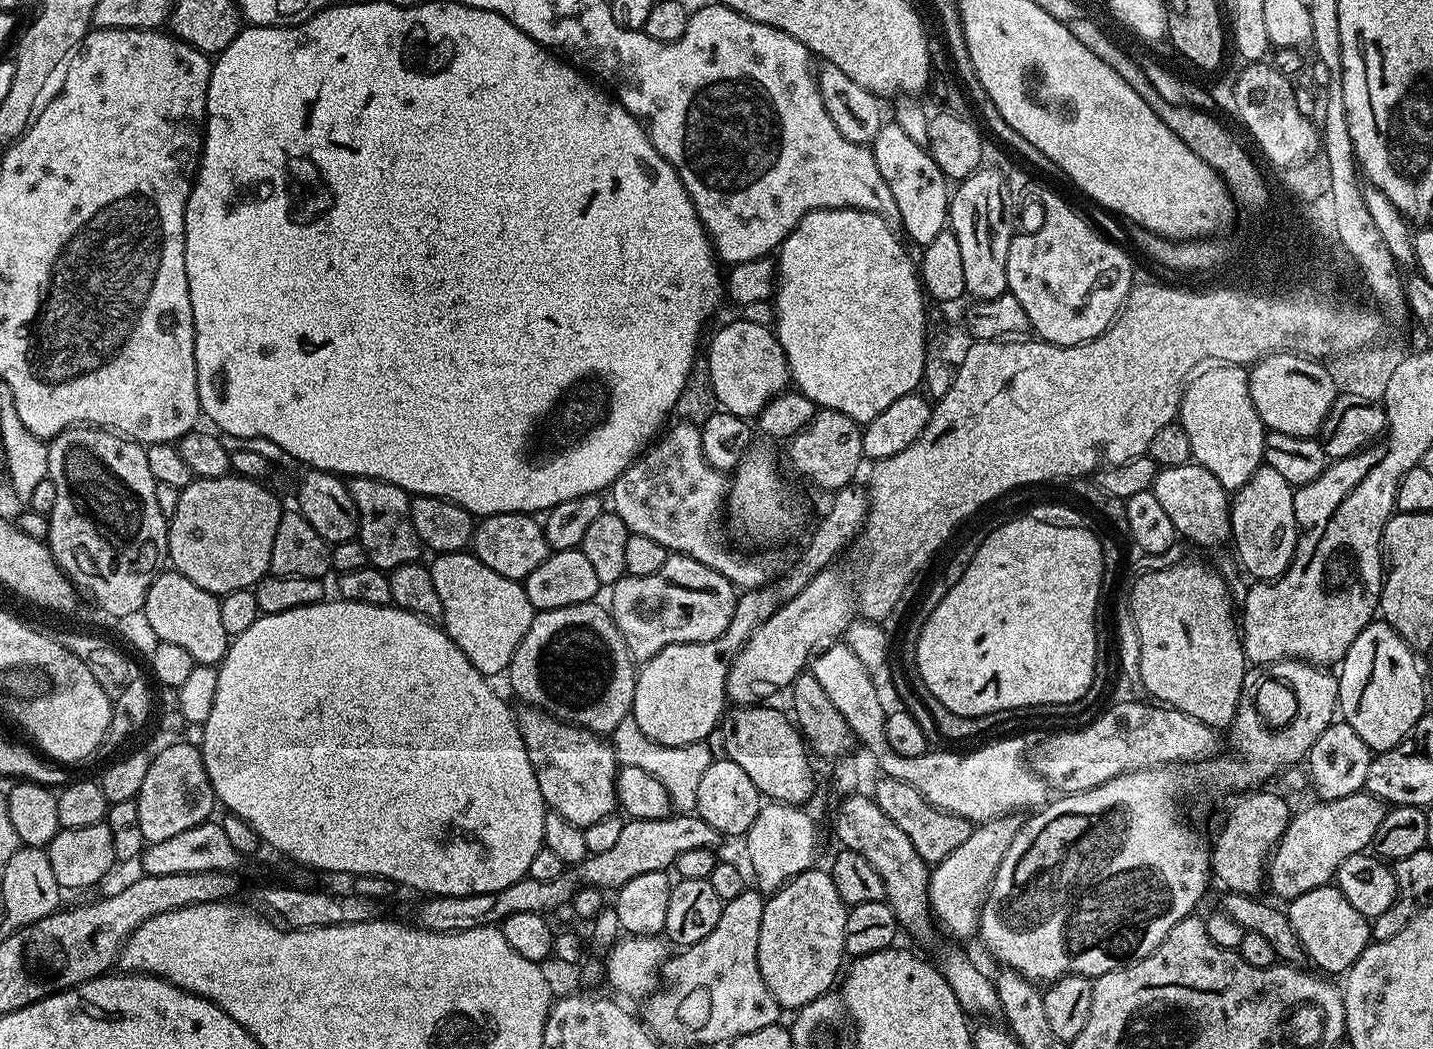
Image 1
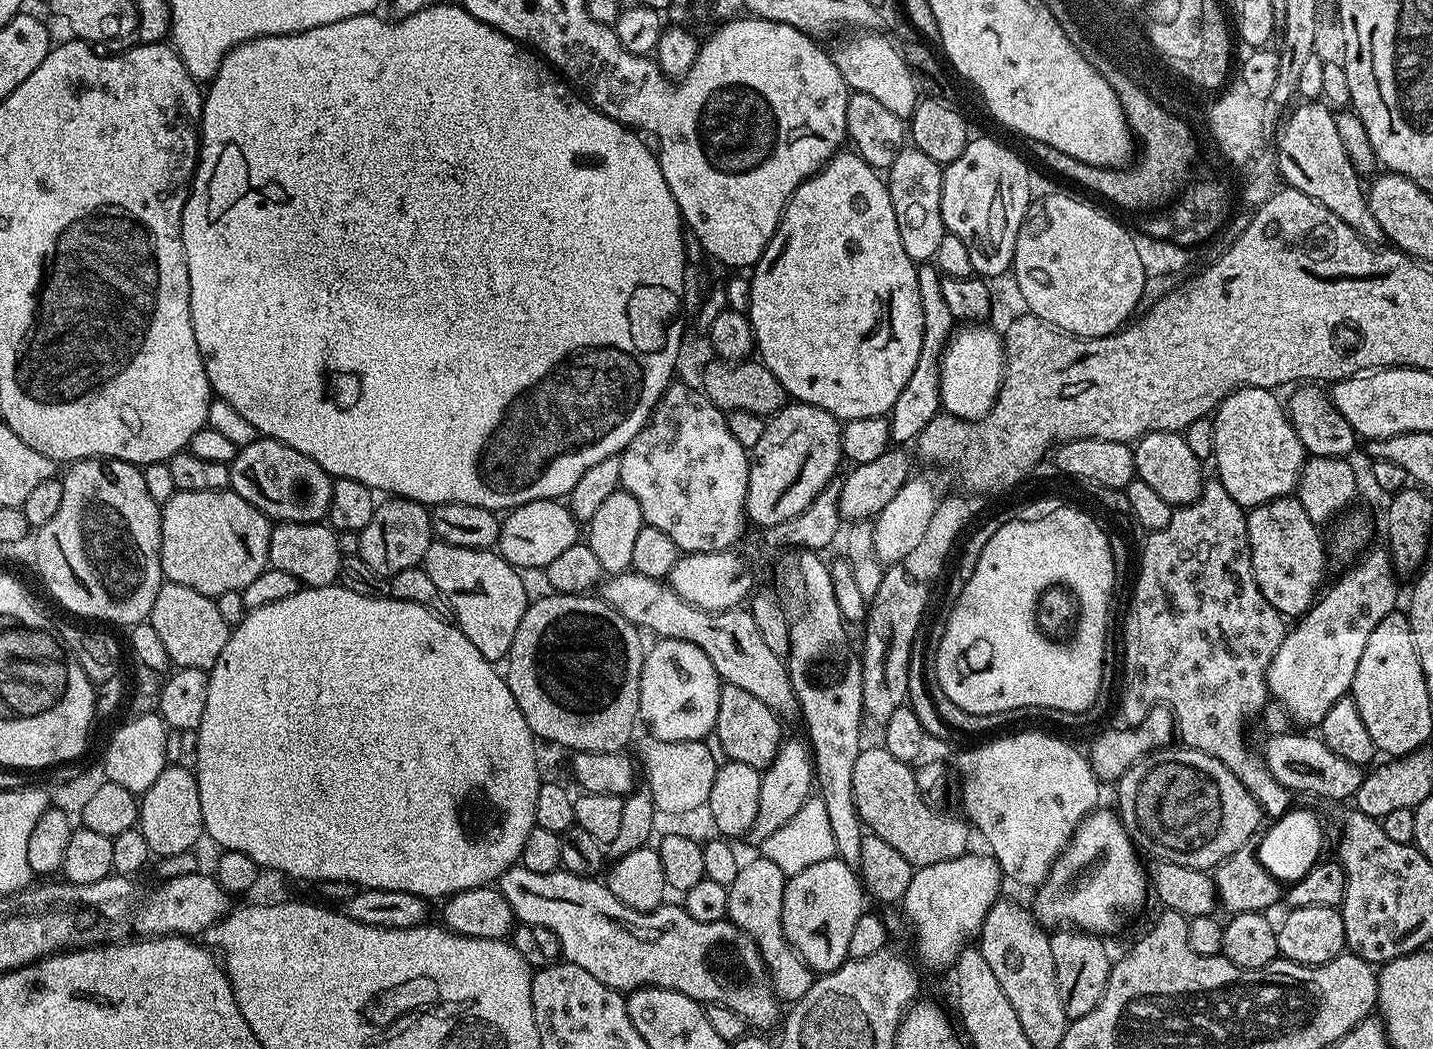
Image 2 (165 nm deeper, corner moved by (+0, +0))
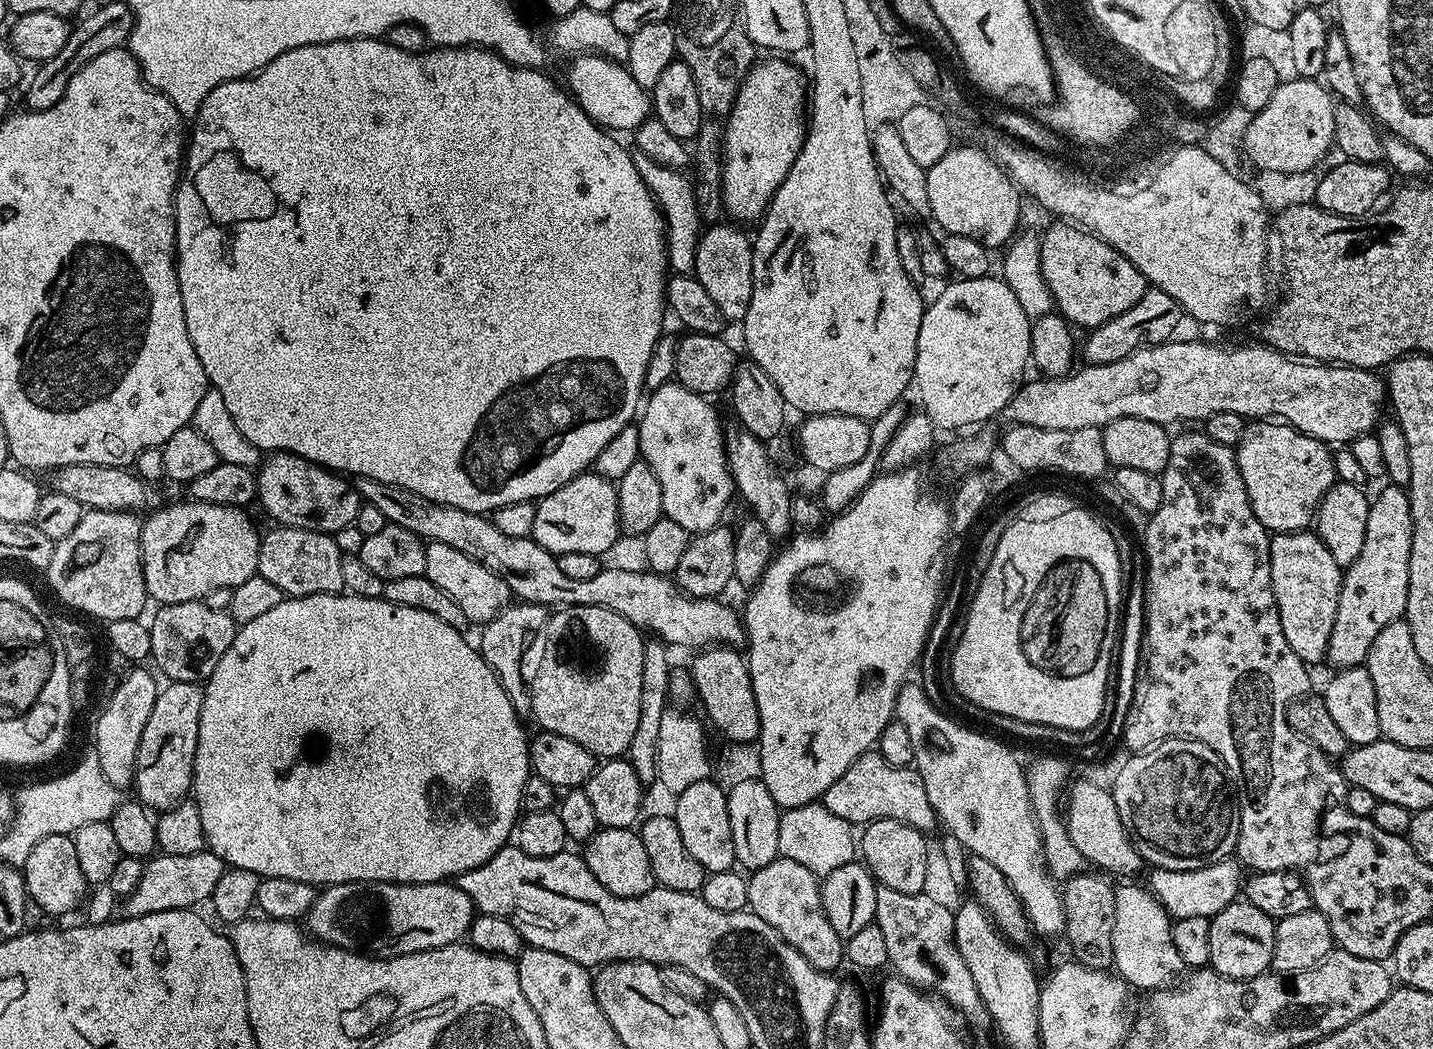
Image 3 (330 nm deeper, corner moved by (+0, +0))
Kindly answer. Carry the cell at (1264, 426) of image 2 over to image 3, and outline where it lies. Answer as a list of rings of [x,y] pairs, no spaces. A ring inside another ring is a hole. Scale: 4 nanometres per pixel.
[[[1252,422],[1245,427],[1239,444],[1235,445],[1236,465],[1242,474],[1242,482],[1246,482],[1246,490],[1250,497],[1250,506],[1254,514],[1267,528],[1269,533],[1303,532],[1313,523],[1316,509],[1322,498],[1337,483],[1336,462],[1329,445],[1305,432],[1298,431],[1291,424],[1283,422]]]

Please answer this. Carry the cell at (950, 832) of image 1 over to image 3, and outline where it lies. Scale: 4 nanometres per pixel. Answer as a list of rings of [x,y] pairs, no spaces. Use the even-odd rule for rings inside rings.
[[[876,750],[863,752],[850,770],[846,770],[846,774],[824,792],[822,803],[830,814],[838,814],[838,818],[853,826],[871,824],[873,820],[897,820],[928,834],[938,824],[936,812],[915,767],[894,766]]]

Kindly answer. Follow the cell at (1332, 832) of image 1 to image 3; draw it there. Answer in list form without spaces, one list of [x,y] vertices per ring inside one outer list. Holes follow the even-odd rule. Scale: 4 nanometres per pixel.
[[[1235,859],[1219,860],[1198,870],[1178,870],[1171,872],[1165,868],[1157,868],[1146,881],[1153,896],[1173,920],[1182,918],[1202,918],[1217,916],[1226,906],[1233,904],[1242,892],[1242,868]]]

